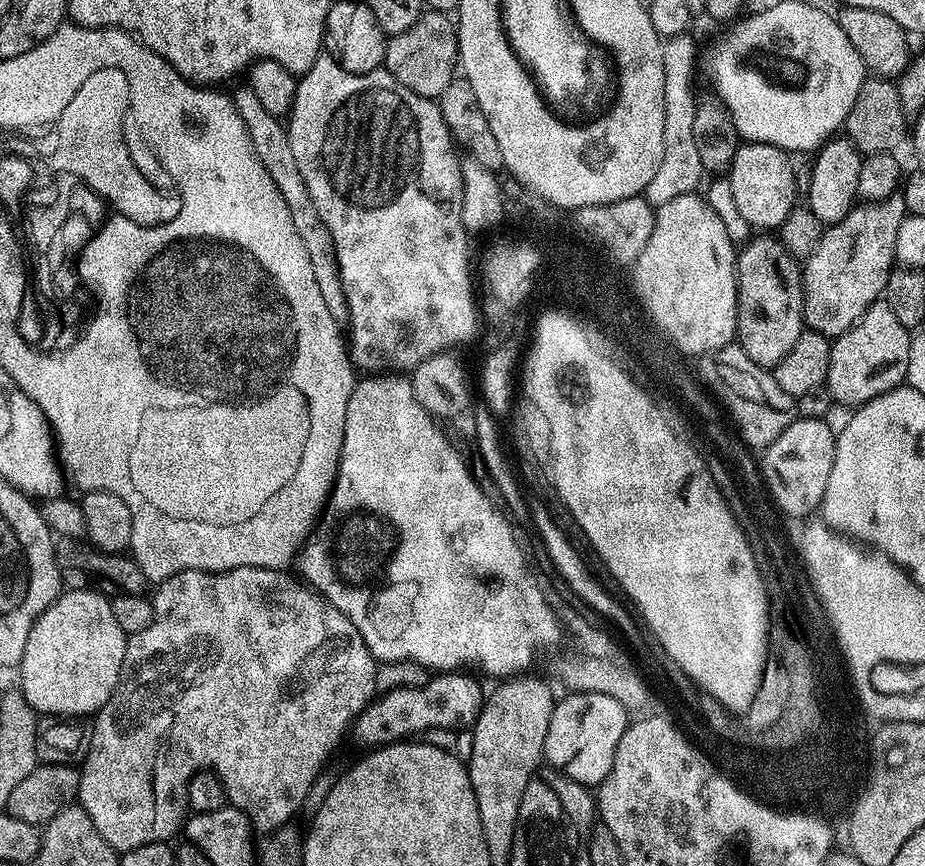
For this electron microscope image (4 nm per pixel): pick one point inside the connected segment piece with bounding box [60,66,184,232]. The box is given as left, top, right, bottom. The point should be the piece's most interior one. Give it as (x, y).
(97, 116)

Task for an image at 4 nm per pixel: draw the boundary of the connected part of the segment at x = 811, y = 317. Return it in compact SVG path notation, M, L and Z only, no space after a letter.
M903 195L860 202L837 224L827 225L814 250L802 264L804 323L813 332L835 338L856 325L856 319L884 295L896 260L898 226L905 218Z

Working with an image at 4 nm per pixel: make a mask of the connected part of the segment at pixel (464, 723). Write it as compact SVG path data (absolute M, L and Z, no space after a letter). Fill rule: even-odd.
M436 674L429 684L421 688L396 688L393 692L377 695L371 704L362 709L354 721L354 728L360 731L360 740L368 746L399 744L407 741L411 732L423 734L431 728L467 729L476 723L478 714L486 699L480 693L480 684L464 674Z

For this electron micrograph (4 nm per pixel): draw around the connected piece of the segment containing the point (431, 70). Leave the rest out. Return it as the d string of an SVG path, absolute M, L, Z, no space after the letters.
M421 11L414 26L395 33L385 43L383 67L406 90L429 98L441 96L458 72L458 28L453 17L442 12Z

